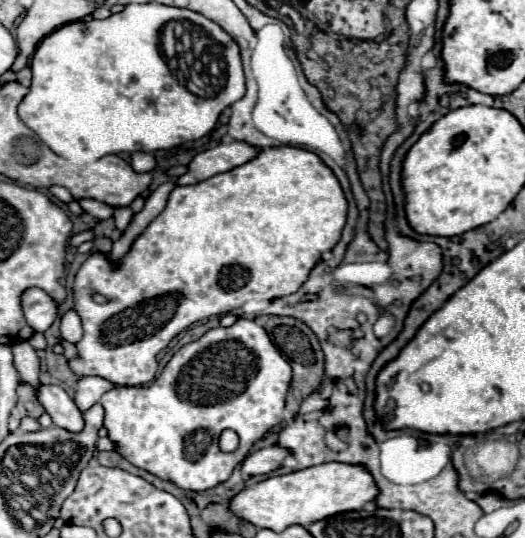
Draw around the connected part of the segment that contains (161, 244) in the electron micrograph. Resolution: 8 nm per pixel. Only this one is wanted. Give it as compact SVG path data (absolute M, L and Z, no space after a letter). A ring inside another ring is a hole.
M276 146L276 148L264 148L258 152L258 156L250 162L246 162L244 166L238 166L230 172L224 174L216 174L204 182L192 184L192 186L176 186L168 198L166 208L150 222L150 226L134 240L132 248L128 250L128 254L122 260L122 268L120 270L112 270L106 256L104 254L92 254L82 268L76 274L76 284L74 284L74 292L76 292L76 312L82 318L82 326L84 326L84 338L76 344L78 348L78 358L70 360L70 368L74 370L74 374L78 378L82 376L100 376L110 380L116 386L140 386L140 384L148 384L158 368L156 362L156 354L168 346L168 342L182 332L184 328L188 328L190 324L208 318L212 314L222 314L234 308L244 306L248 300L274 300L274 298L282 298L286 294L292 294L294 290L298 290L298 286L302 286L302 282L306 282L310 270L320 262L322 254L332 250L342 234L342 228L346 226L346 218L348 218L348 202L346 196L342 192L342 186L338 182L338 178L334 176L334 172L322 162L322 158L310 150L304 148L294 148L294 146ZM94 294L102 294L108 298L106 304L98 304L94 302Z

